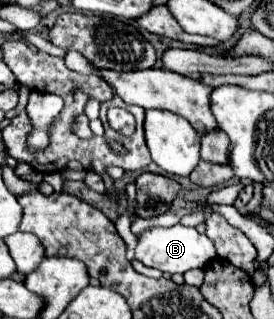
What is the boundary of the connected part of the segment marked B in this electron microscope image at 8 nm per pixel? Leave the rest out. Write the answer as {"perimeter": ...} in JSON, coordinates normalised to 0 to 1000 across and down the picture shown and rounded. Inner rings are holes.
{"perimeter":[[[635,705],[620,718],[540,718],[504,743],[496,768],[496,812],[518,812],[526,831],[569,837],[606,856],[679,856],[686,843],[715,837],[752,837],[766,818],[781,818],[788,774],[766,743],[745,730],[723,730],[708,712],[672,712],[672,705]]]}

